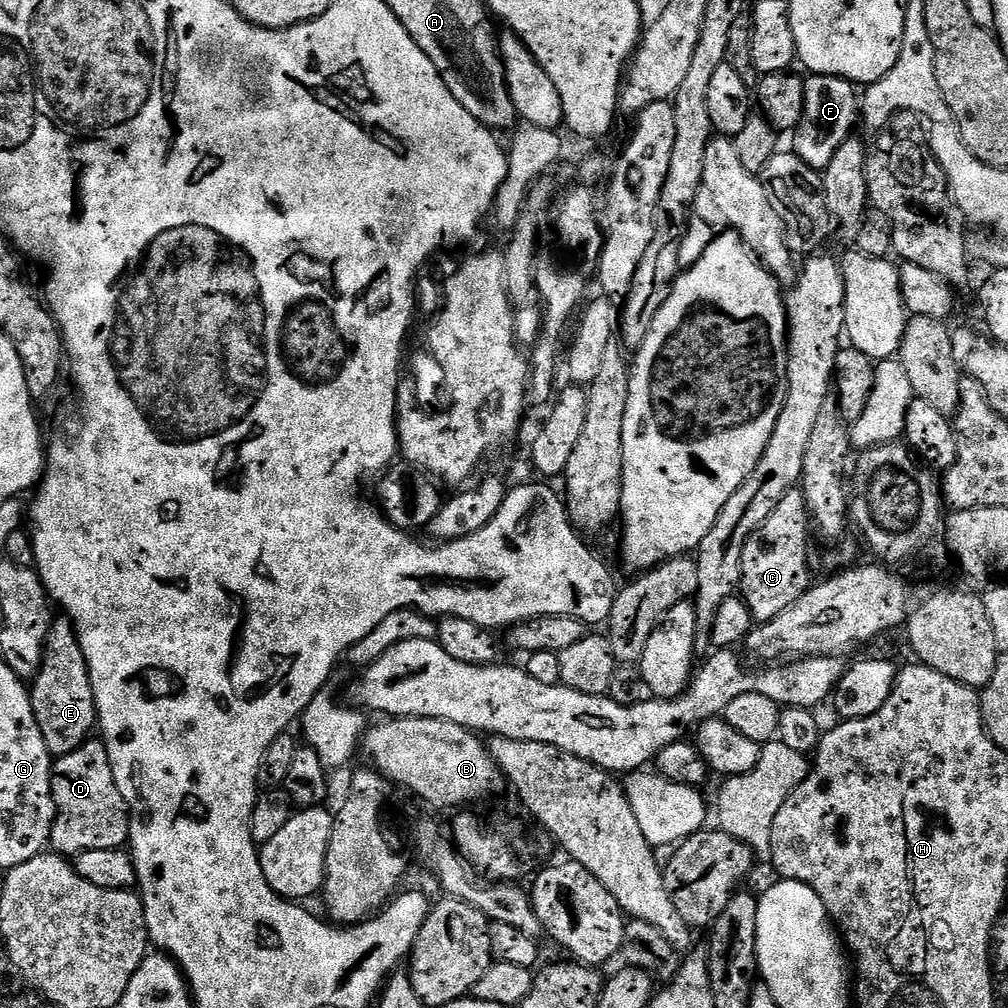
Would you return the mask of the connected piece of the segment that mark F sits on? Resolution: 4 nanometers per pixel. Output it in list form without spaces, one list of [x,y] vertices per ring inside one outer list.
[[[809,75],[804,82],[804,109],[791,137],[791,151],[802,158],[806,166],[822,170],[830,166],[830,158],[838,154],[838,146],[853,135],[855,124],[858,124],[858,92],[852,81],[840,76]]]

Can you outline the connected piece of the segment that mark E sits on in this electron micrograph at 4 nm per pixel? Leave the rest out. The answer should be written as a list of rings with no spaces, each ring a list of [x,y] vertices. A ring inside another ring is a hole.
[[[53,619],[52,631],[48,633],[48,641],[44,647],[44,664],[40,667],[36,679],[31,681],[30,691],[34,716],[38,718],[42,738],[46,738],[46,746],[53,758],[78,750],[78,746],[85,744],[97,731],[94,690],[80,639],[76,637],[71,620]]]

